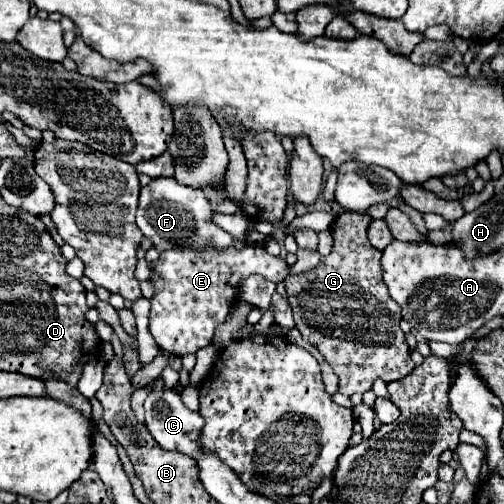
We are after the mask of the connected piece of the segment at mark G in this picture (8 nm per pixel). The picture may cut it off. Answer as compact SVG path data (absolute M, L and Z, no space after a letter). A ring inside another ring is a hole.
M345 212L341 214L331 226L333 234L333 250L329 256L323 256L321 262L303 274L289 274L285 278L287 286L287 298L293 308L295 328L301 332L301 336L311 342L325 360L333 366L335 374L339 376L339 392L345 396L351 396L355 392L365 394L371 390L373 382L381 378L385 384L393 380L401 380L407 376L415 364L409 358L409 348L403 336L403 330L399 328L401 322L401 308L397 302L389 296L387 284L381 278L381 252L369 244L367 228L371 224L369 214L357 214L357 212Z

